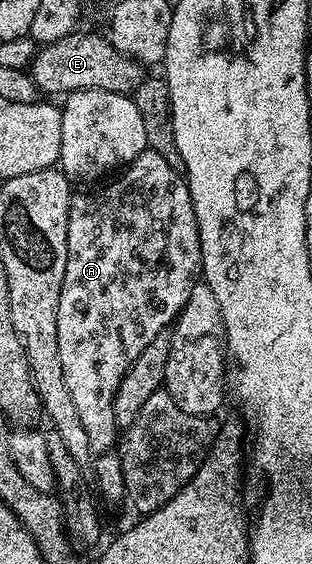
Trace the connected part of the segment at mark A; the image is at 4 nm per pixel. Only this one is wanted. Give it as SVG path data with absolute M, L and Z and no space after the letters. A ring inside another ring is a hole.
M146 149L113 178L98 191L74 190L69 196L67 269L63 273L59 293L57 332L63 381L67 381L67 390L71 392L71 402L75 404L79 418L83 420L83 429L87 429L87 441L92 452L91 479L96 494L102 504L105 502L117 507L124 504L126 498L123 469L119 453L115 450L119 442L119 428L115 421L113 398L139 353L143 353L143 349L147 349L147 345L151 345L151 341L155 341L155 337L159 337L176 320L183 305L187 305L187 297L191 297L191 289L201 275L201 242L189 184L184 174L171 169L159 153Z

